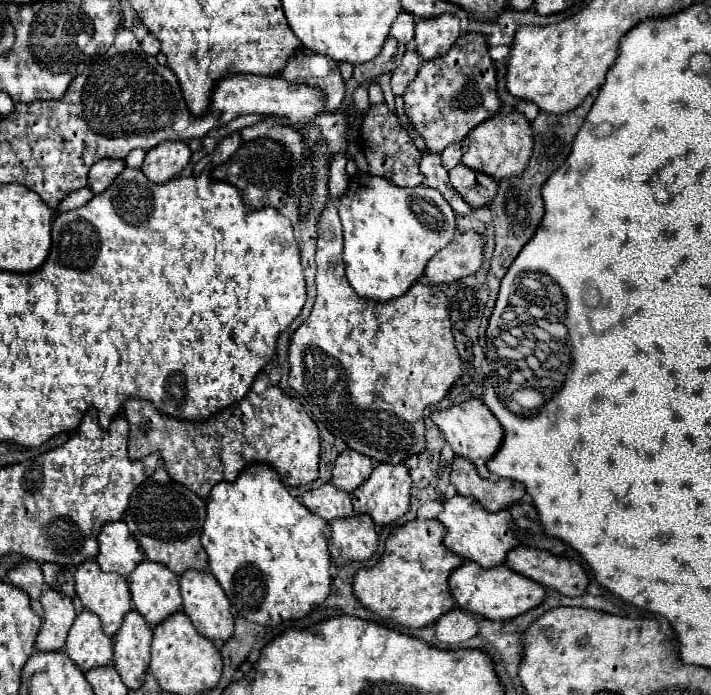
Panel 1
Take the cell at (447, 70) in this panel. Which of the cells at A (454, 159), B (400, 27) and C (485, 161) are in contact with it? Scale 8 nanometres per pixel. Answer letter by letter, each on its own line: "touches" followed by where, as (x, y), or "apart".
A: touches (449, 144)
B: apart
C: touches (477, 125)

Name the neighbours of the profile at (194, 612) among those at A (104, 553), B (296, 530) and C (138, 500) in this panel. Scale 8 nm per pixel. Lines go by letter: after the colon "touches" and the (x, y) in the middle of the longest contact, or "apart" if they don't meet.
A: apart
B: touches (223, 590)
C: touches (192, 567)

